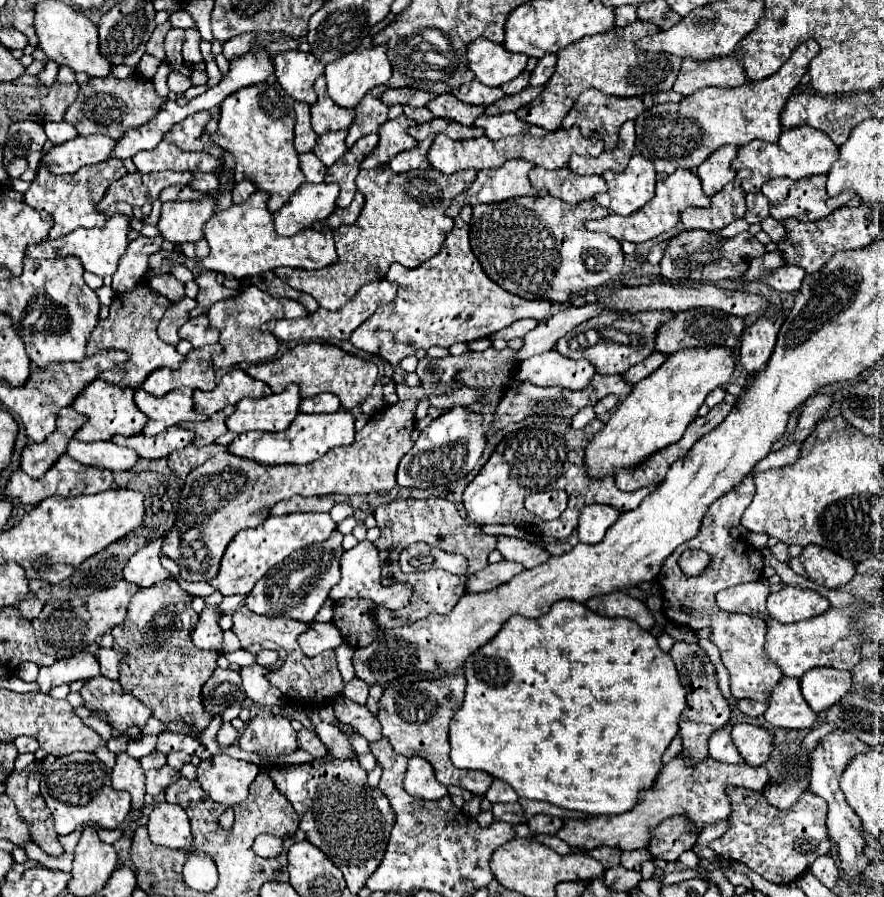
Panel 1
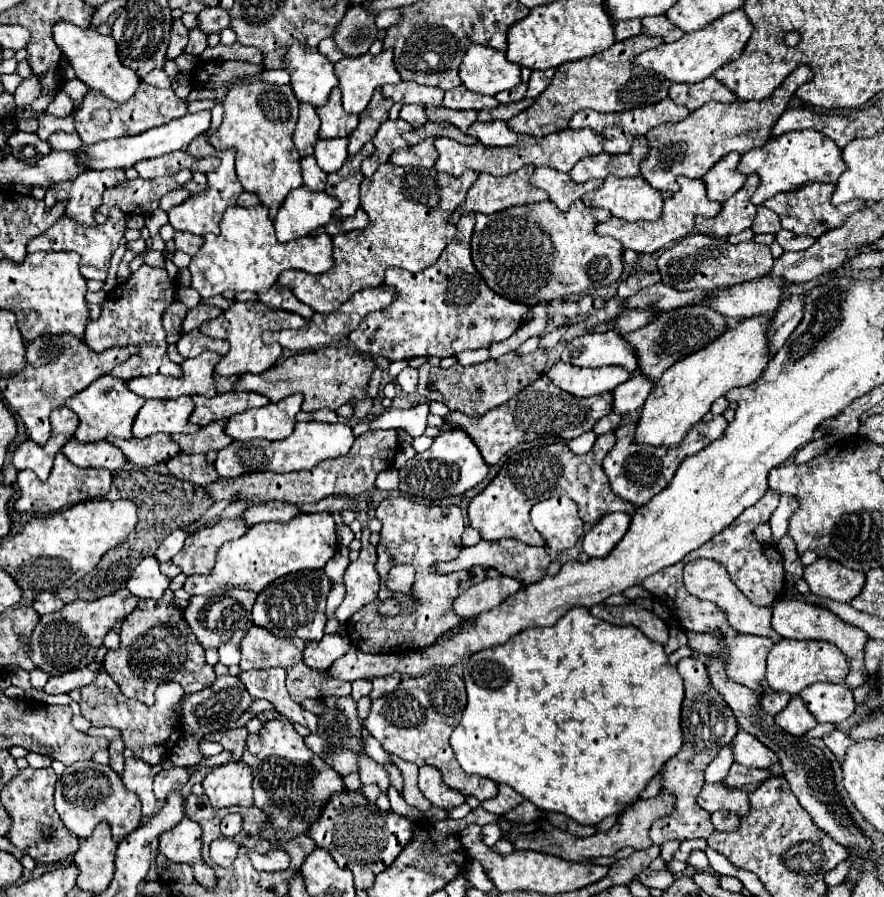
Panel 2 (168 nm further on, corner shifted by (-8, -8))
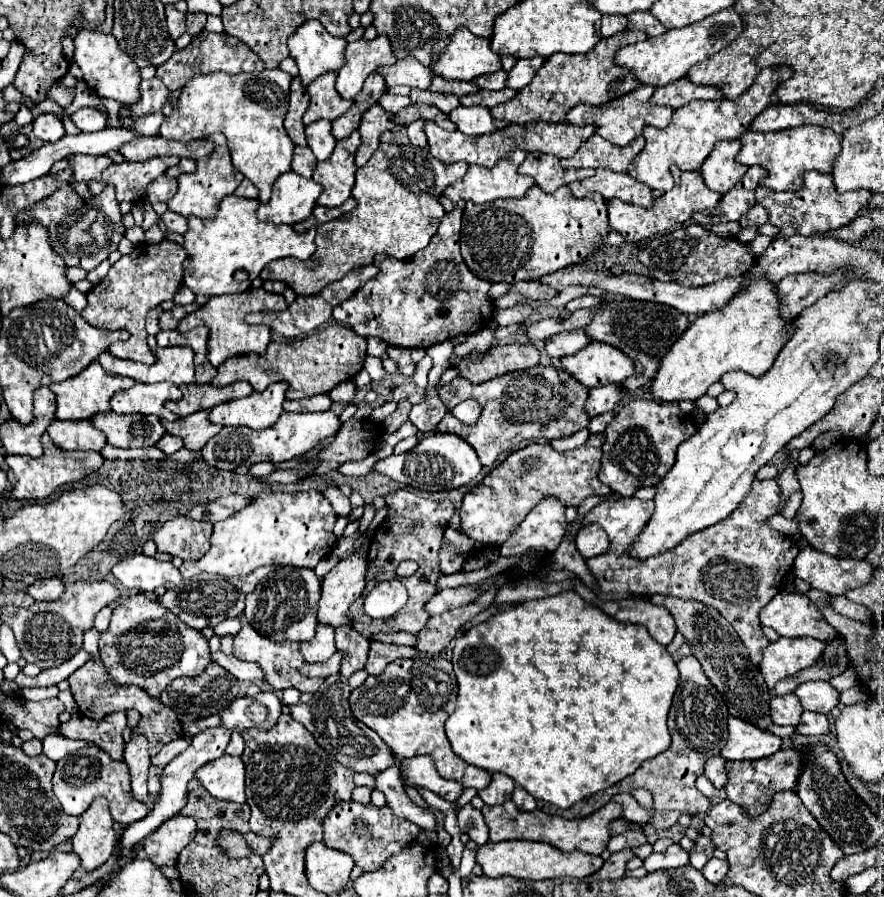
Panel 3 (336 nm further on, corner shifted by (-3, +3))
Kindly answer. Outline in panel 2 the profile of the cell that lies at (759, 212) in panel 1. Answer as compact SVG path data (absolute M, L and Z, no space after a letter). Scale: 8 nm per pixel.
M757 206L757 216L753 220L753 226L751 226L753 232L773 232L777 234L781 230L781 222L777 220L777 214L765 206Z

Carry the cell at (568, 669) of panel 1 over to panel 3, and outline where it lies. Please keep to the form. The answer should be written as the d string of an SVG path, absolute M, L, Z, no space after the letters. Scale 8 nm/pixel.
M560 591L558 595L552 597L512 605L492 615L488 621L474 625L464 635L460 635L454 643L454 655L452 655L452 667L458 681L456 709L446 721L446 735L452 745L452 751L466 763L472 763L490 773L500 771L512 777L516 785L524 787L534 799L548 801L560 809L568 809L576 801L582 801L602 789L616 785L624 777L632 775L646 759L652 759L670 747L670 731L666 727L666 717L672 705L672 695L678 687L678 669L674 659L670 657L664 645L660 645L650 637L644 625L620 623L616 619L610 619L600 607L594 609L588 605L590 603L584 601L580 595L576 595L574 591Z

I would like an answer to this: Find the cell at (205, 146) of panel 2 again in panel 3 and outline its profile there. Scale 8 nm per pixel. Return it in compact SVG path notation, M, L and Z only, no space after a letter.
M222 133L210 135L210 139L214 141L214 151L208 157L202 157L196 161L196 171L194 173L186 173L178 177L178 191L176 195L168 201L168 209L176 211L184 217L212 217L216 213L218 207L218 197L226 197L232 195L234 189L240 185L240 181L244 179L244 175L240 171L234 169L232 161L230 161L230 153L226 147L226 137Z

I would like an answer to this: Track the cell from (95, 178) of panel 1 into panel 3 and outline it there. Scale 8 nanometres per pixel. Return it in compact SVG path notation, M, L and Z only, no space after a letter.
M76 155L70 157L70 167L74 171L76 181L92 181L100 179L100 173L112 165L110 157L92 157L92 155Z

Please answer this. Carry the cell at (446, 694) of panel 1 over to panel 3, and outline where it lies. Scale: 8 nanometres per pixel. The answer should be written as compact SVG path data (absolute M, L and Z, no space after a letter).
M412 657L392 661L384 673L370 675L362 687L350 693L348 701L354 717L374 729L400 759L428 755L444 779L456 779L464 787L484 789L490 783L490 773L454 755L444 733L444 723L454 711L456 695L458 683L448 659Z

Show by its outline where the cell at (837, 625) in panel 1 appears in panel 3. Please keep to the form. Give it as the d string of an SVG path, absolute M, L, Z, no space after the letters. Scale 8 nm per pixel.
M780 637L776 643L770 643L764 649L764 659L760 663L762 677L772 691L776 681L790 677L806 667L810 667L824 651L824 643L812 637L786 639Z

